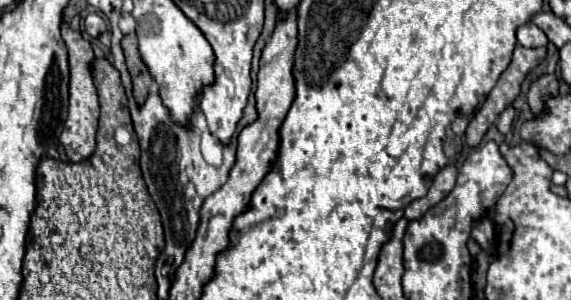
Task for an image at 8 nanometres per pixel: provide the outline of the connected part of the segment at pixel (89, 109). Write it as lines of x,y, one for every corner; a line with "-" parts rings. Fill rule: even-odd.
62,22
62,40
66,42
68,48
68,64
70,64
70,104
68,104
68,118
64,122
64,130
60,134
60,142
70,158
70,162
82,162
90,158
96,146
96,126
98,126
98,114
100,114
100,104
96,96
96,88
92,84
92,60
94,52
88,40
82,40
80,30
72,30
66,22

